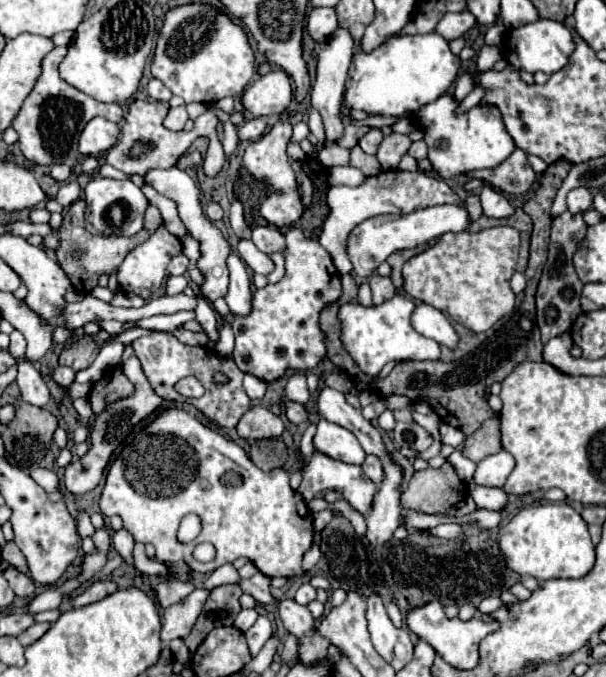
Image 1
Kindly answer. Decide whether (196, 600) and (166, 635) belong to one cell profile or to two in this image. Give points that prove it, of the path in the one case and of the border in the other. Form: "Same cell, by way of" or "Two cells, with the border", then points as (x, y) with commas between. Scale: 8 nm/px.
Same cell, by way of (180, 620)

